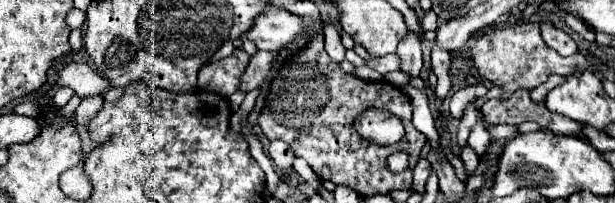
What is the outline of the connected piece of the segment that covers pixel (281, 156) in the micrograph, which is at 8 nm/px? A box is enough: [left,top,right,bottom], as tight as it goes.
[268,140,296,170]

